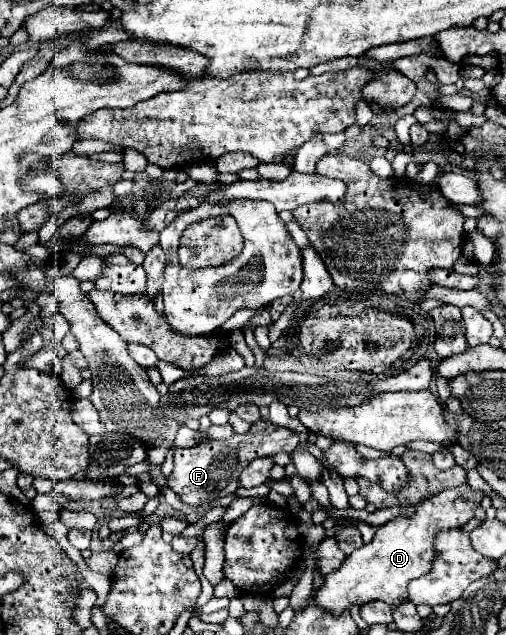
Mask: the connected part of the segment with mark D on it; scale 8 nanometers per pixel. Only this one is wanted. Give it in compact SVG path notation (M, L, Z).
M454 487L440 491L440 495L434 495L424 503L418 503L414 517L398 517L380 525L368 545L350 553L340 569L322 575L322 585L312 595L314 605L332 615L342 615L354 605L364 605L370 601L384 601L392 609L400 607L404 601L408 601L408 583L430 573L432 569L432 563L436 559L434 537L440 531L464 527L474 517L480 501L482 495L472 487Z

